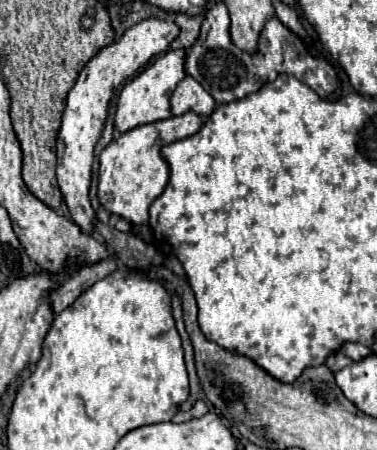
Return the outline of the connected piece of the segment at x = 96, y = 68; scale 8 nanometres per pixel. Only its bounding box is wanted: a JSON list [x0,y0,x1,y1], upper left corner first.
[57,18,179,234]

